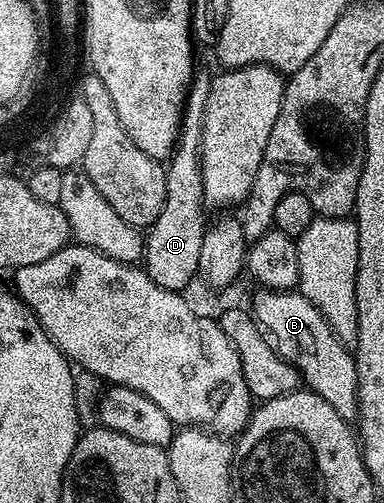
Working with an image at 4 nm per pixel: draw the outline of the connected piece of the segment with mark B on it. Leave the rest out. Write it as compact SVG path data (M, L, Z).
M259 287L254 296L252 315L258 327L268 337L281 360L287 360L298 369L301 383L315 392L336 414L348 422L359 415L358 367L354 365L354 354L345 348L328 322L297 290L275 290Z

